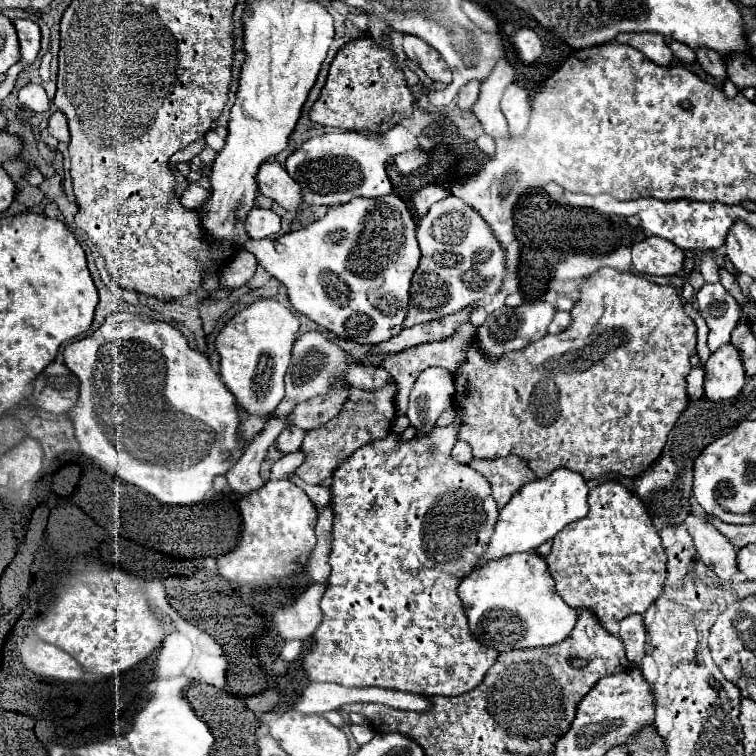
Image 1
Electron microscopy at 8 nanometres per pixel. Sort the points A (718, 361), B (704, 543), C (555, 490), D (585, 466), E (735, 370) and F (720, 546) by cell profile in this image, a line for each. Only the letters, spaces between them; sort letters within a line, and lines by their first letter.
A E
B F
C
D

